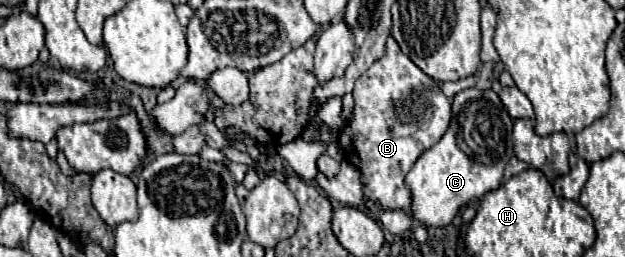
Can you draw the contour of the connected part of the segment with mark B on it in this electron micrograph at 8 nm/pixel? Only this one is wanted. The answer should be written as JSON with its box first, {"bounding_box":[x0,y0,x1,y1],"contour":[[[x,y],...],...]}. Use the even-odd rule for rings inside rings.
{"bounding_box":[339,38,451,212],"contour":[[[393,38],[387,40],[385,58],[375,62],[365,74],[359,76],[353,88],[353,98],[353,120],[339,134],[343,154],[345,144],[351,144],[351,160],[365,178],[363,194],[371,202],[385,210],[401,208],[407,212],[411,206],[411,194],[405,188],[403,178],[417,162],[417,158],[435,146],[445,134],[451,120],[451,100],[441,92],[439,82],[423,74],[409,60],[409,56],[401,52]],[[397,104],[407,104],[407,118],[397,114]]]}

